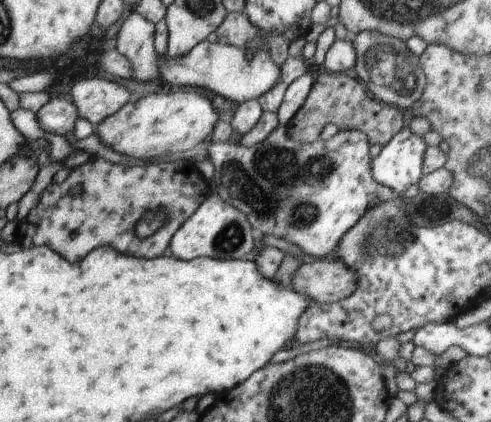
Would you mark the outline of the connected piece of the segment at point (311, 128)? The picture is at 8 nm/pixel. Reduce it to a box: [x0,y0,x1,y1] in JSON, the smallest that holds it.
[286,69,404,146]

